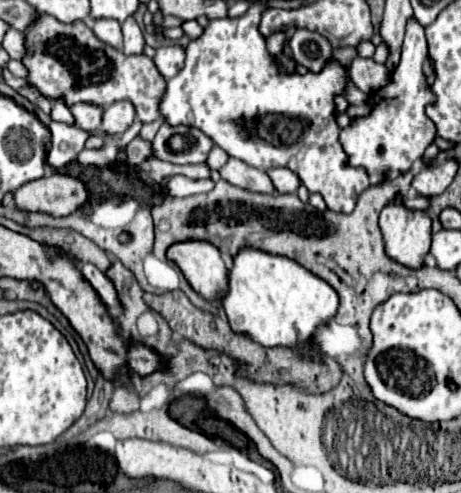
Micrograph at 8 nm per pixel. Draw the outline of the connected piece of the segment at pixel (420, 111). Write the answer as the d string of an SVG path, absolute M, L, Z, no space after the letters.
M412 16L406 26L406 38L398 68L392 72L392 80L372 94L374 108L366 118L354 118L352 126L342 128L340 142L348 154L352 166L362 166L366 172L382 176L384 172L406 172L420 160L426 146L436 136L434 122L426 116L426 106L434 102L434 94L426 84L422 64L428 58L428 46L424 38L424 26Z

